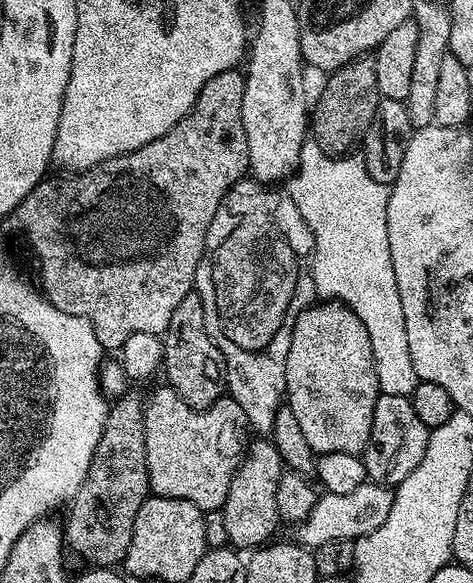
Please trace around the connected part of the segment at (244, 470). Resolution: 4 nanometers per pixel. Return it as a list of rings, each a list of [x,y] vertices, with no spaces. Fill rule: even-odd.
[[[256,438],[247,445],[244,461],[230,482],[223,506],[229,545],[236,550],[255,550],[271,541],[282,521],[278,514],[278,482],[282,461],[271,439]]]

